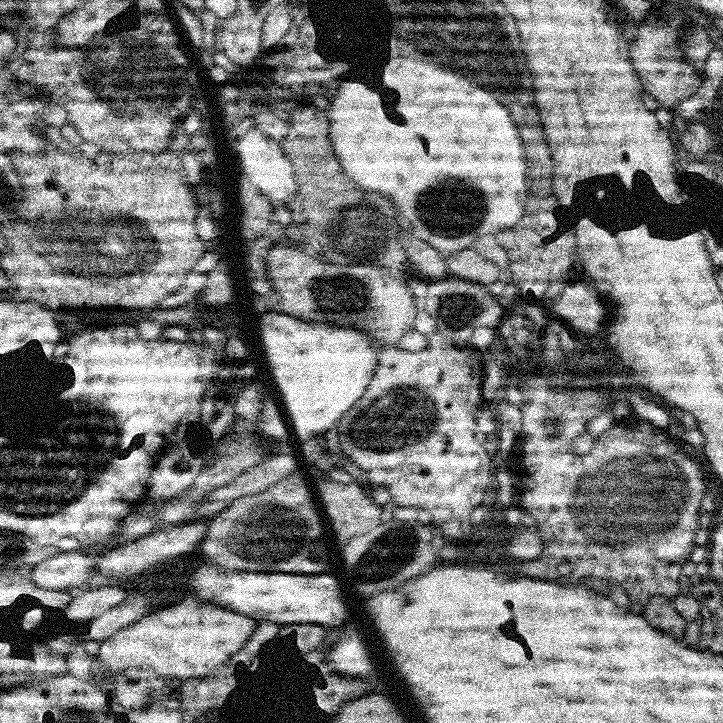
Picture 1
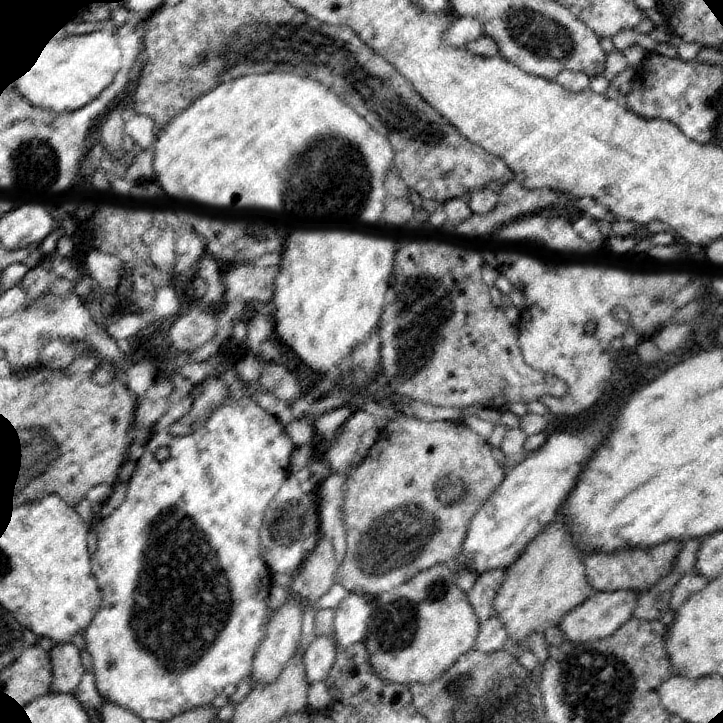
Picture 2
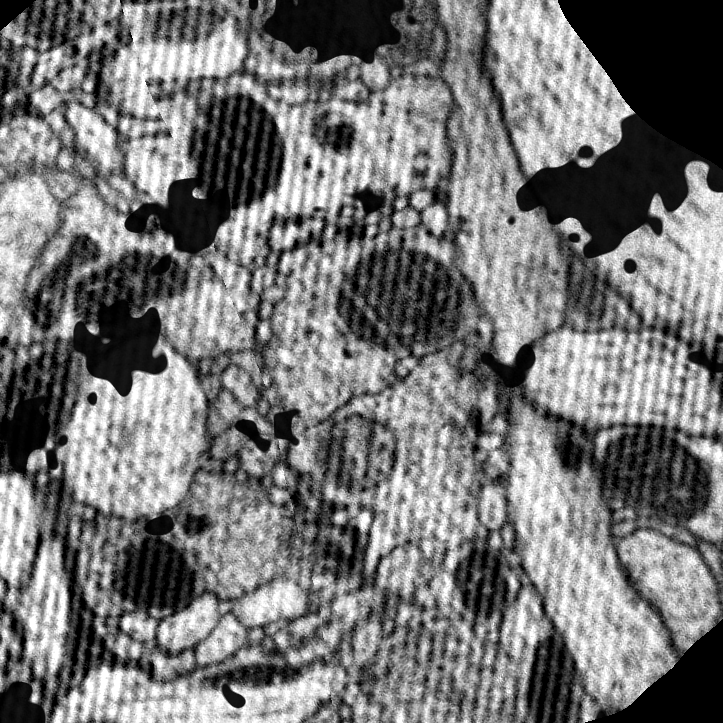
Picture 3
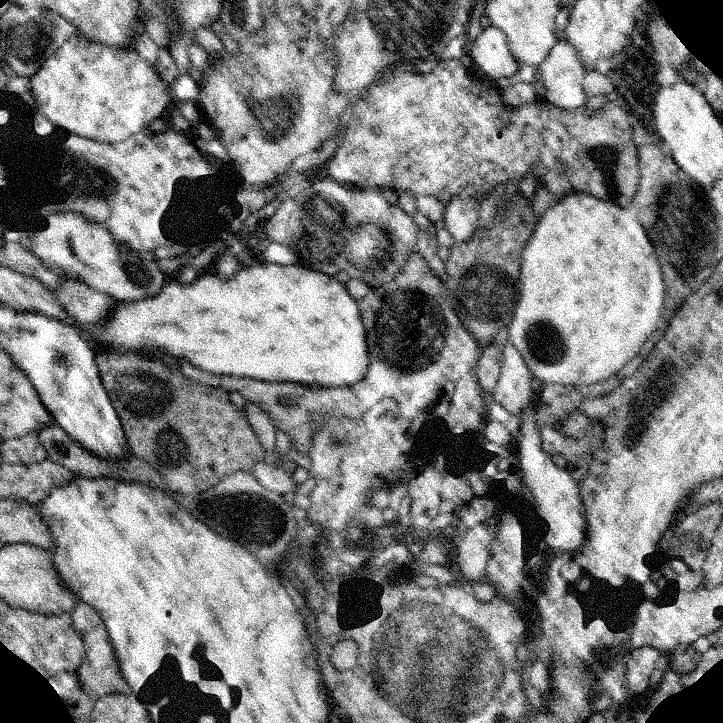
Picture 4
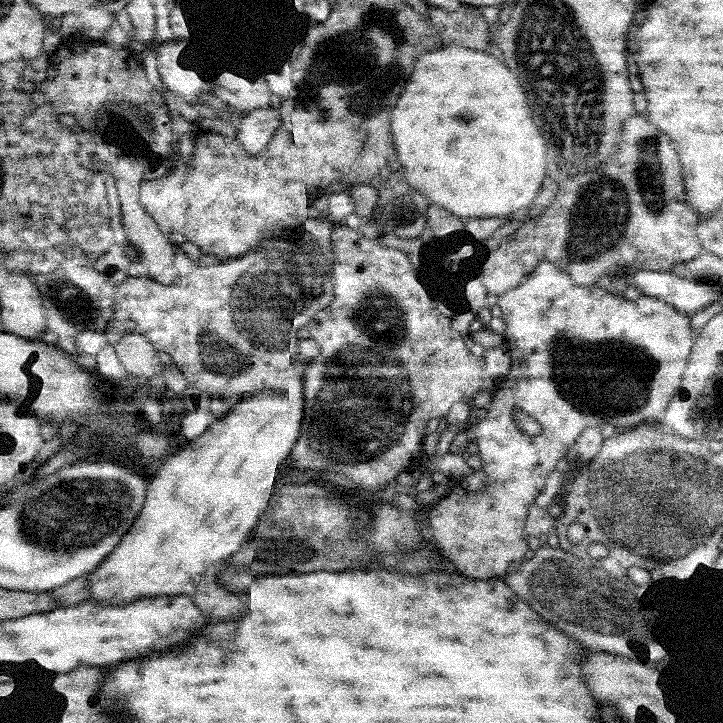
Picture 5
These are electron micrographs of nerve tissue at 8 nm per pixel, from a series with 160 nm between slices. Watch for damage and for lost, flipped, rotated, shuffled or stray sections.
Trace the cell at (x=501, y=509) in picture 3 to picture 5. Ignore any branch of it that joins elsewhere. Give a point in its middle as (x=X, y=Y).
(x=135, y=353)

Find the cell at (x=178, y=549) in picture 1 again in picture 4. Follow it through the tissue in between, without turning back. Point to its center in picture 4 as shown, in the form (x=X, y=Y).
(x=24, y=293)

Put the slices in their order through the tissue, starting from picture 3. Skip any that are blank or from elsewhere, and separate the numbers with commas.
3, 5, 4, 1, 2

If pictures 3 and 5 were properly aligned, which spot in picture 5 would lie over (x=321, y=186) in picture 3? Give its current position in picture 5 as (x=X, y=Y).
(x=505, y=421)

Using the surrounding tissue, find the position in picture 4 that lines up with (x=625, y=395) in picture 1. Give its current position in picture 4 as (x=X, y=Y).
(x=515, y=590)

